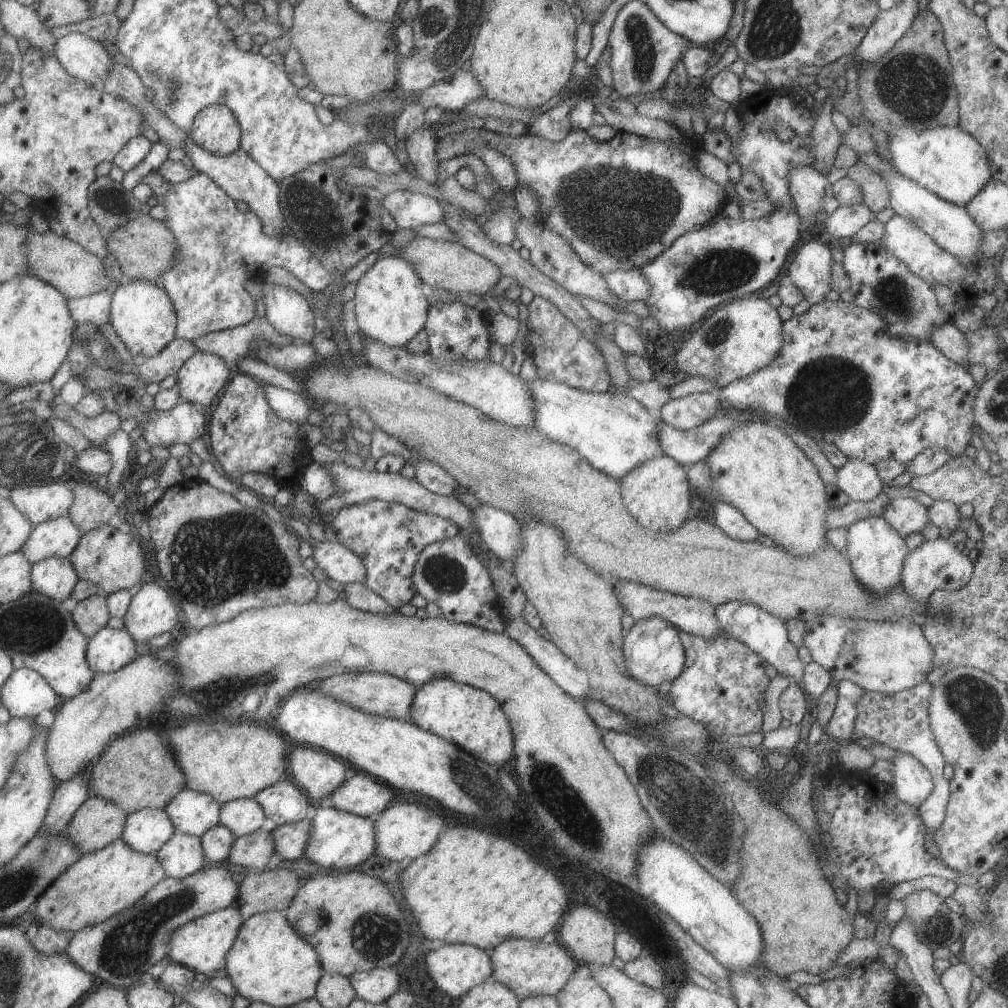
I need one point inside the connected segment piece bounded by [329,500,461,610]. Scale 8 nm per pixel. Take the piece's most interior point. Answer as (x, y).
(388, 538)

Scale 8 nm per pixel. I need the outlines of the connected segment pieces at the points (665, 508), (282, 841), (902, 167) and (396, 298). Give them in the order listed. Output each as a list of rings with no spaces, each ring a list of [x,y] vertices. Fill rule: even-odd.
[[[655,456],[649,458],[637,466],[633,466],[627,474],[619,478],[619,488],[621,488],[621,498],[625,510],[645,528],[649,530],[659,530],[659,532],[669,532],[677,528],[683,520],[687,520],[689,514],[689,482],[687,482],[687,472],[683,470],[681,464],[677,464],[669,456]]]
[[[299,820],[285,826],[275,828],[271,834],[275,838],[275,850],[281,854],[283,860],[297,860],[309,848],[309,834],[311,834],[313,820]]]
[[[889,126],[889,128],[885,128],[885,134],[889,138],[887,148],[889,148],[891,162],[893,162],[895,170],[901,172],[907,178],[919,182],[925,190],[933,192],[937,198],[941,198],[941,200],[945,200],[949,204],[961,204],[965,208],[967,202],[985,186],[985,182],[991,180],[989,160],[987,160],[985,152],[975,142],[975,138],[961,132],[959,128],[937,126],[933,130],[915,130],[915,128],[907,128],[907,126]]]
[[[383,254],[355,282],[353,308],[361,336],[383,342],[385,346],[407,346],[413,334],[427,322],[427,288],[419,280],[411,262],[399,254]]]

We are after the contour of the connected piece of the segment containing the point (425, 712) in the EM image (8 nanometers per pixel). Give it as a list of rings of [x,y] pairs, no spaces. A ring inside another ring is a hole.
[[[433,678],[431,682],[425,682],[415,692],[411,704],[411,718],[413,724],[421,730],[453,742],[455,746],[487,762],[489,766],[501,768],[507,760],[513,758],[515,740],[511,724],[501,710],[501,704],[491,694],[477,690],[469,684],[455,682],[453,678]]]

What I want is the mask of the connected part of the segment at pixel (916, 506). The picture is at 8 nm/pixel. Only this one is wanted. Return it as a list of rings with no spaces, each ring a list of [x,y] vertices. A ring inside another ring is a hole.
[[[889,498],[881,510],[881,518],[889,522],[903,538],[911,532],[923,532],[927,528],[925,506],[913,498]]]

